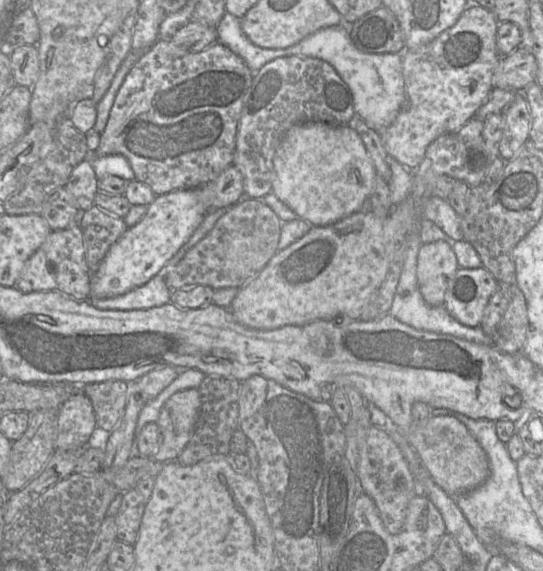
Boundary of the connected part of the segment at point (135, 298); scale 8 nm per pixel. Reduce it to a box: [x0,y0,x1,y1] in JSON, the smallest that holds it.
[88,270,171,310]

